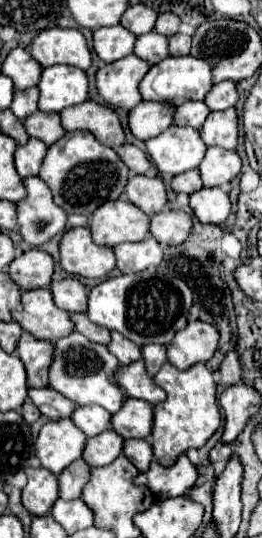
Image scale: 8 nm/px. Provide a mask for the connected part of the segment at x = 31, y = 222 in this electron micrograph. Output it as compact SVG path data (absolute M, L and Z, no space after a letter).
M40 176L22 180L28 196L18 202L18 230L28 244L44 244L66 228L66 212L54 204L50 188Z

